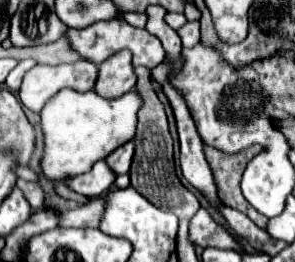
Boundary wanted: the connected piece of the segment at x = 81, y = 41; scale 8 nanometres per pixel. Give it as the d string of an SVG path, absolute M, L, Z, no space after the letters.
M111 19L111 21L99 21L99 23L93 23L91 27L85 27L85 29L67 29L63 33L63 37L69 41L71 49L77 51L81 57L93 61L93 63L103 63L107 57L111 57L113 53L121 51L121 49L131 49L133 53L133 65L145 65L149 69L157 67L163 59L165 59L165 51L163 51L163 45L161 41L147 33L147 29L137 29L137 27L131 27L129 23L125 23L123 19Z

